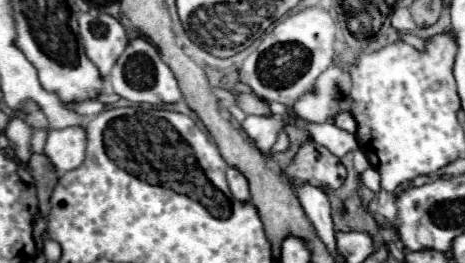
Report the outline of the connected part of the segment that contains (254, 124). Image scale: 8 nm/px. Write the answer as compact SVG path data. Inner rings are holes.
M277 114L269 118L267 116L247 116L241 126L245 134L251 138L251 142L257 146L257 150L263 154L269 154L271 146L277 140L277 132L283 130L285 122L295 122L295 120L289 116L277 116Z

